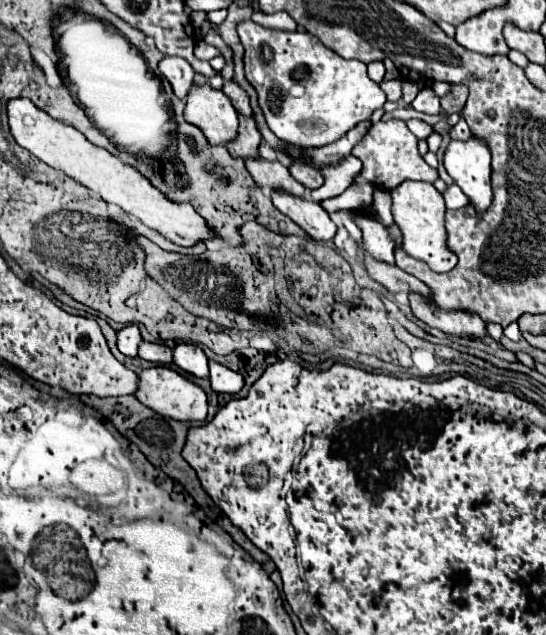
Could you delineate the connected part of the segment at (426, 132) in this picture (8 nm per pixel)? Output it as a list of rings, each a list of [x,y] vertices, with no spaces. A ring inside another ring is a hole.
[[[408,120],[406,124],[408,124],[410,132],[412,132],[418,140],[426,140],[426,138],[434,132],[434,130],[432,130],[426,122],[422,122],[422,120]]]

